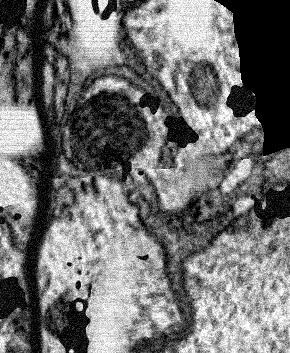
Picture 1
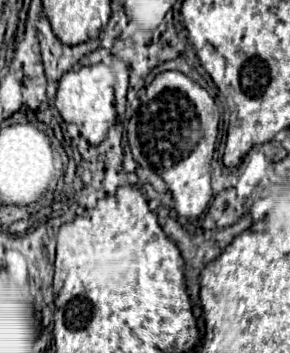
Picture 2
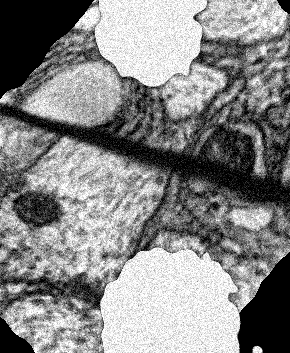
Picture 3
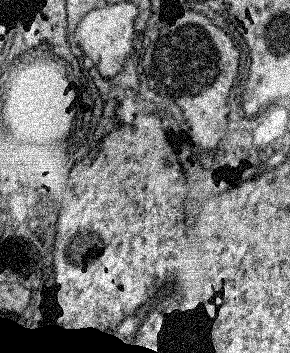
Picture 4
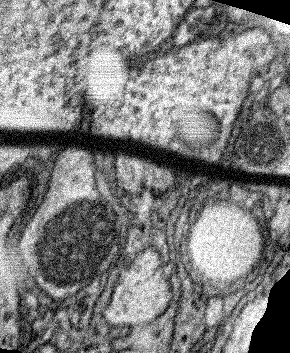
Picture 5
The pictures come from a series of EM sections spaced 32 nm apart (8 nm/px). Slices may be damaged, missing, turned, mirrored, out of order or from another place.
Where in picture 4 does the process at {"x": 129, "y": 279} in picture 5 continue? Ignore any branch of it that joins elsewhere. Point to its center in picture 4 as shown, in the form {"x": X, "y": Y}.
{"x": 107, "y": 36}

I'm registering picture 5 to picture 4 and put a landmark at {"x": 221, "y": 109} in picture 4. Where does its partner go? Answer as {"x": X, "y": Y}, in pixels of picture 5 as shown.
{"x": 54, "y": 184}

